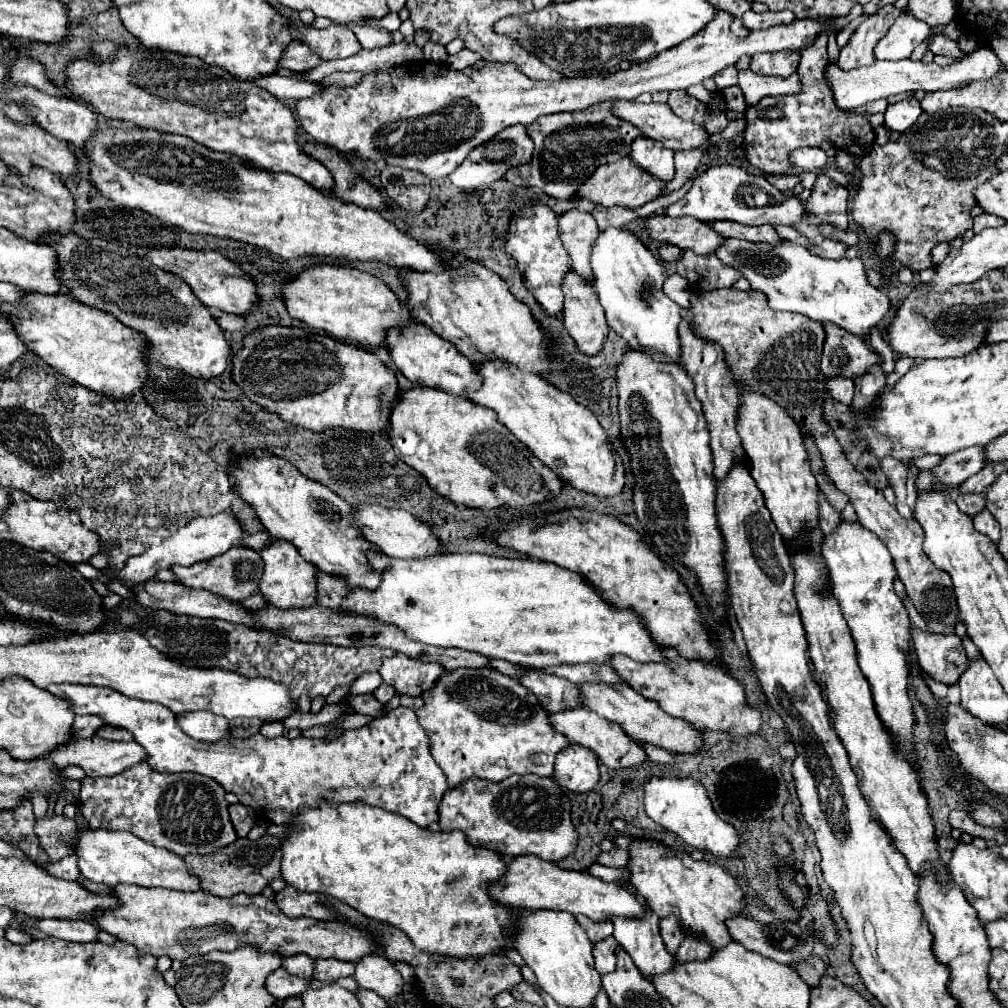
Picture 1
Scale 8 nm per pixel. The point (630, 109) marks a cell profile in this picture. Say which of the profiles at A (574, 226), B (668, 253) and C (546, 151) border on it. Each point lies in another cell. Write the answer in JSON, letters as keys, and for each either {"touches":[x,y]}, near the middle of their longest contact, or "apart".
{"A":"apart","B":"apart","C":{"touches":[625,120]}}

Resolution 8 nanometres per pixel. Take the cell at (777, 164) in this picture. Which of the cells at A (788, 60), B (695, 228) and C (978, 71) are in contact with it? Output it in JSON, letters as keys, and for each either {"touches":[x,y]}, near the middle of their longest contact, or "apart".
{"A":{"touches":[799,61]},"B":"apart","C":{"touches":[831,91]}}

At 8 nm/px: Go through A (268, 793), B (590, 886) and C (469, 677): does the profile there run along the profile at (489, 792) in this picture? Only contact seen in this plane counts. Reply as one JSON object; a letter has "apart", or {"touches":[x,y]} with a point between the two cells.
{"A":{"touches":[439,803]},"B":{"touches":[533,855]},"C":{"touches":[502,779]}}

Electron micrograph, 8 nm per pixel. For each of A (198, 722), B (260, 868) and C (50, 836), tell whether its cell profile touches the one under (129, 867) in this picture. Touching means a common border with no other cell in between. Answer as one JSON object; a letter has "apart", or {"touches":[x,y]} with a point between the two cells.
{"A":"apart","B":{"touches":[192,872]},"C":{"touches":[72,841]}}

